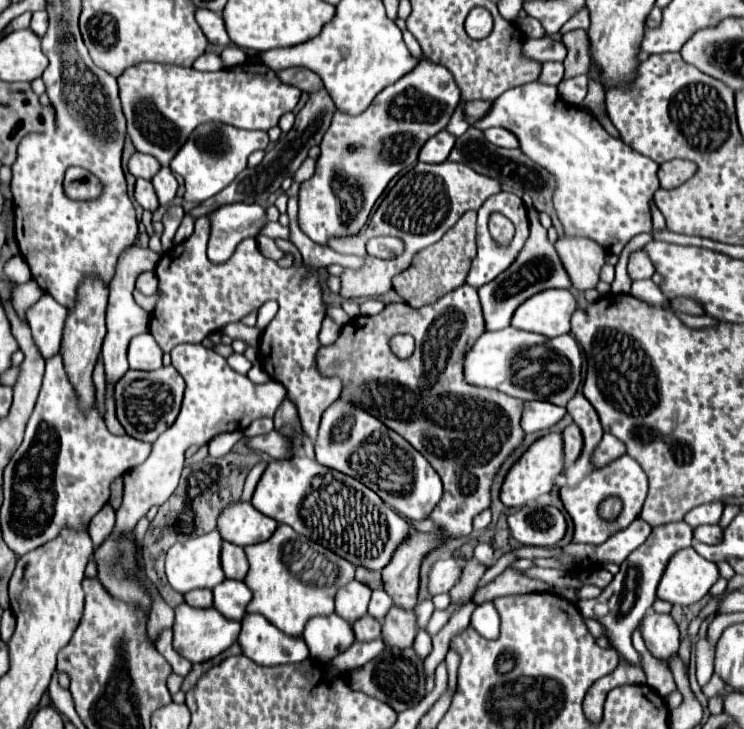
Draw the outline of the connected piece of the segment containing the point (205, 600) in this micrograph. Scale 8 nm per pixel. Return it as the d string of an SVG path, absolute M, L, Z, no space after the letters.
M195 589L185 595L185 603L191 607L213 607L213 593L209 589Z

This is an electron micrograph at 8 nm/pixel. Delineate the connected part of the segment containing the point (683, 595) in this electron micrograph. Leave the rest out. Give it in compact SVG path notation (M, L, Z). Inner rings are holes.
M689 547L671 559L671 567L667 567L667 575L657 587L657 597L673 605L693 605L709 593L719 577L717 565Z

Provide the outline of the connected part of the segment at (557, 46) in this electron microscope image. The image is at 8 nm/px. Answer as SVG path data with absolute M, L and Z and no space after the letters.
M541 37L541 39L527 39L521 47L523 57L535 59L539 63L545 61L563 61L565 59L565 45L559 41L553 41L551 37Z

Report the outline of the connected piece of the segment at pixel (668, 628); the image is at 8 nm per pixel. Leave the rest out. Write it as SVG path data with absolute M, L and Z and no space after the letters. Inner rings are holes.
M649 613L641 621L641 633L645 639L647 649L651 651L653 657L657 657L663 663L669 663L673 655L679 651L679 629L677 623L673 621L671 615L659 615L659 613Z

